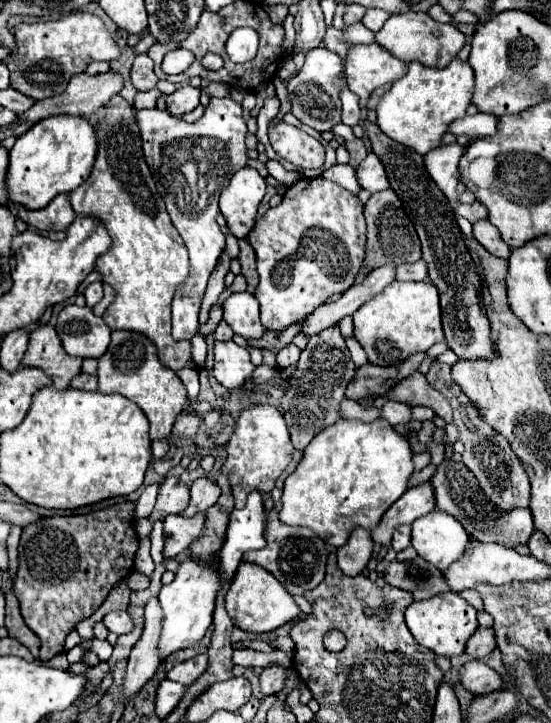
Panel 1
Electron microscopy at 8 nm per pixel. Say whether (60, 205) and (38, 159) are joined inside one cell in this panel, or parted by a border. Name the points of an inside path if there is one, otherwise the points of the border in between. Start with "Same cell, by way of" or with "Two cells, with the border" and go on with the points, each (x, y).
Two cells, with the border (15, 207), (24, 206), (30, 209), (43, 209), (56, 195), (60, 195), (60, 193), (69, 194)

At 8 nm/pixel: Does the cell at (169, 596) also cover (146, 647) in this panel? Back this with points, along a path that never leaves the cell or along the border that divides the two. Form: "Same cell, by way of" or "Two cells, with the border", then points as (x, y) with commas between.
Two cells, with the border (157, 595), (161, 607), (161, 631), (157, 642), (157, 652), (160, 654), (161, 661)

